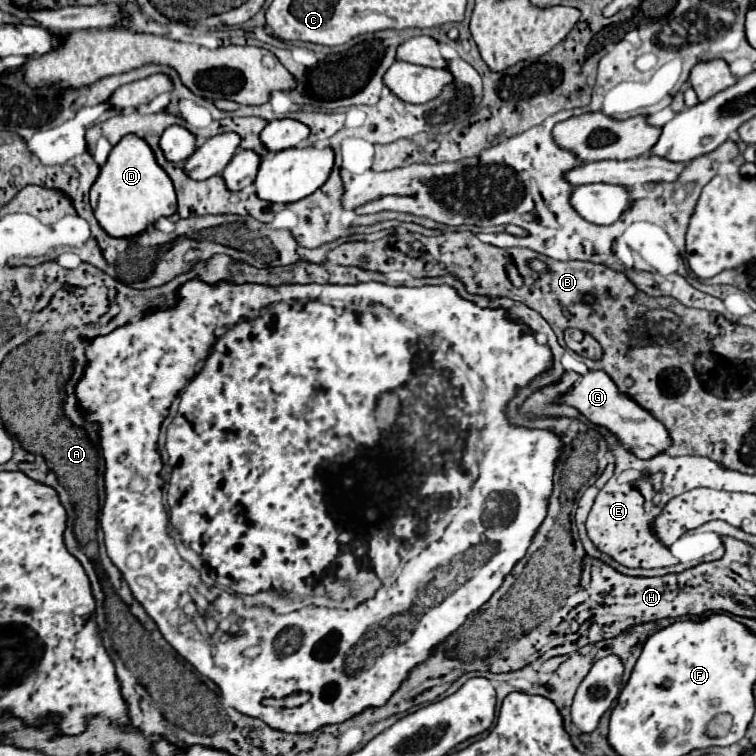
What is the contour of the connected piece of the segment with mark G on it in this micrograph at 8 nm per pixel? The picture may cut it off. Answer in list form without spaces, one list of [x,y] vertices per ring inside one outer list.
[[[590,371],[588,375],[582,375],[574,389],[562,397],[562,401],[576,407],[594,425],[610,429],[640,459],[652,459],[672,445],[672,437],[666,427],[650,411],[642,409],[630,395],[618,391],[618,385],[604,371]]]

